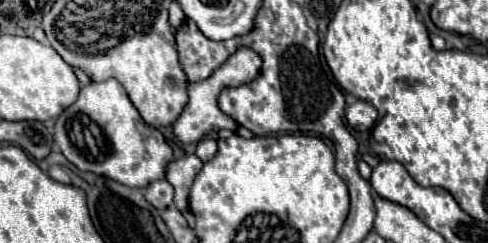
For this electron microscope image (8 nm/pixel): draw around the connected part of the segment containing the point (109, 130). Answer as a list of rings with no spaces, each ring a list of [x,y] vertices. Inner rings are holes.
[[[115,78],[81,86],[79,98],[69,108],[65,108],[65,112],[55,122],[55,142],[59,144],[63,156],[79,170],[107,176],[133,188],[143,188],[149,184],[149,180],[161,180],[165,166],[173,156],[163,134],[143,122],[137,108],[131,104],[123,86]],[[83,114],[99,128],[101,142],[97,136],[89,134],[85,124],[77,128],[73,126],[75,120],[83,120]]]

